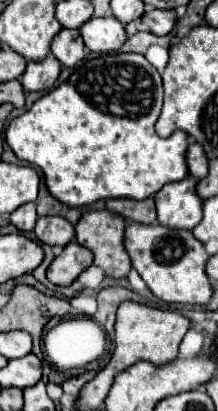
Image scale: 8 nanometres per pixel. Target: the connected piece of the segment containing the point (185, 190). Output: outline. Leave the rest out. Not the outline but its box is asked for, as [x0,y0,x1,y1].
[156,178,202,230]

